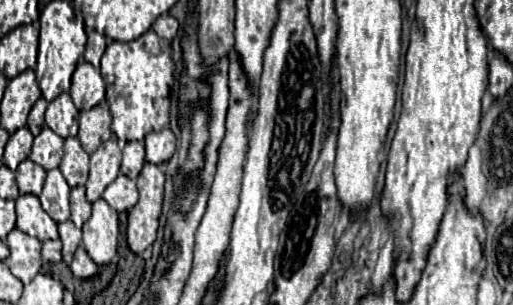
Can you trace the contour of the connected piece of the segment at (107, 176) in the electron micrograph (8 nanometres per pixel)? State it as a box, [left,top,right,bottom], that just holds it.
[87,139,121,201]

